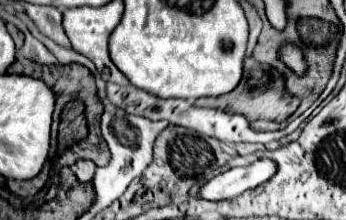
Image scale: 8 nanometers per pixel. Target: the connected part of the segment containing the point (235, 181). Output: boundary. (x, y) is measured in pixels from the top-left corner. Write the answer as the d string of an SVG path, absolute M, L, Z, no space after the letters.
M257 159L247 167L229 169L223 175L217 175L215 179L207 181L201 187L199 197L209 201L233 199L243 191L259 187L261 183L265 183L265 179L271 179L275 173L277 173L277 165L273 159Z

